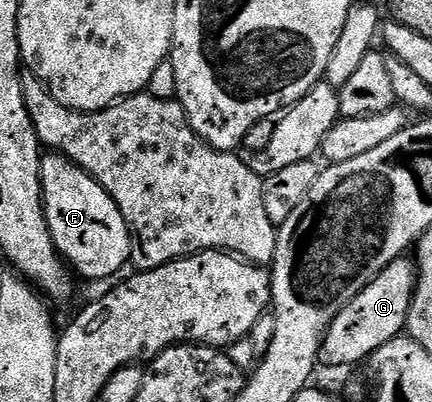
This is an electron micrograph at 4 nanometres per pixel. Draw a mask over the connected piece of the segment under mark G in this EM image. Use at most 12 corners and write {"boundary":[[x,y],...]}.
{"boundary":[[415,260],[390,263],[330,323],[319,360],[367,362],[401,336]]}

